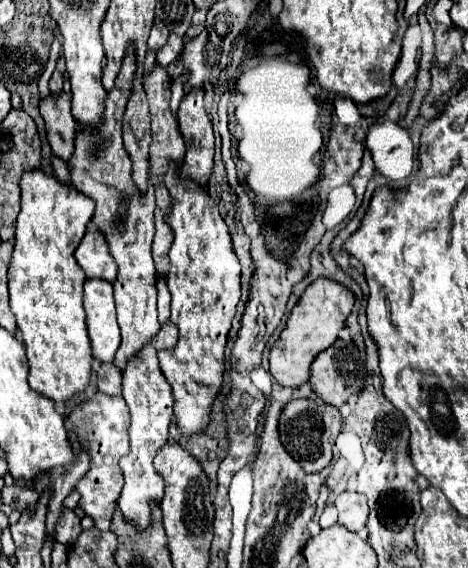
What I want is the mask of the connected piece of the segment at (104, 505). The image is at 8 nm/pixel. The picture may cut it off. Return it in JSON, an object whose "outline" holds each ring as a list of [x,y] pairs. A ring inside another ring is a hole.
{"outline":[[[98,391],[88,403],[82,403],[72,411],[70,423],[74,427],[74,433],[76,435],[80,433],[80,441],[84,441],[84,445],[88,445],[88,451],[92,455],[88,473],[76,485],[76,491],[80,491],[80,495],[82,495],[78,505],[86,511],[88,517],[94,519],[96,529],[108,531],[110,523],[112,523],[112,515],[116,511],[116,501],[124,487],[124,477],[122,477],[118,461],[130,449],[128,405],[122,397],[110,397],[110,395],[104,395]]]}

